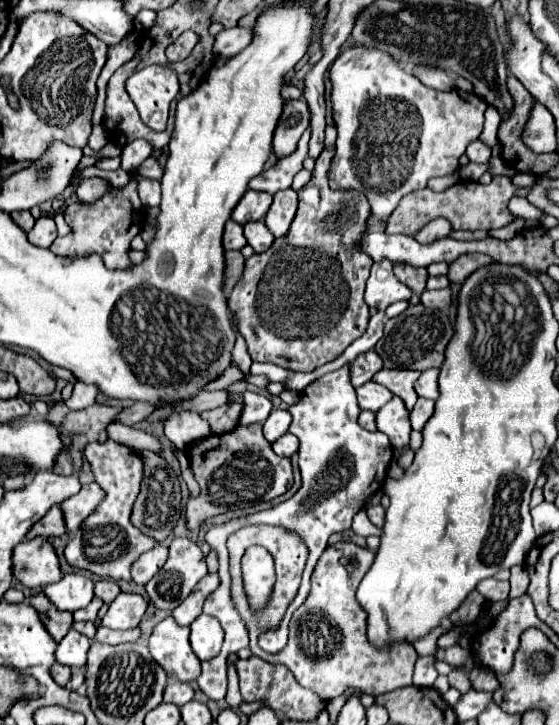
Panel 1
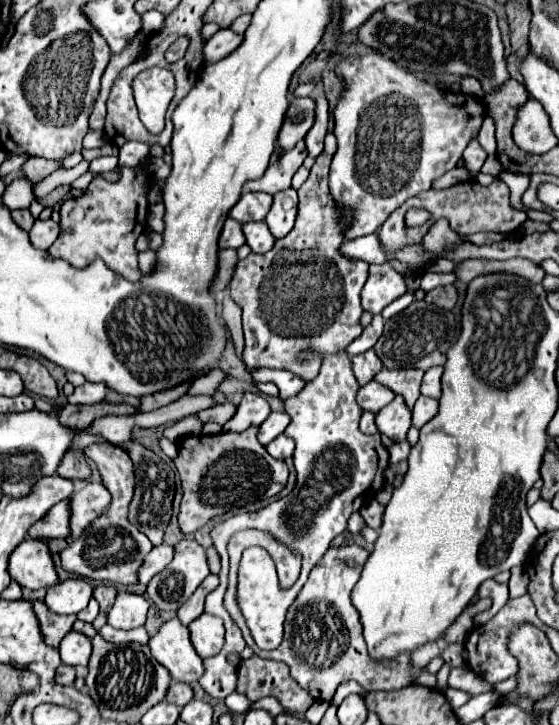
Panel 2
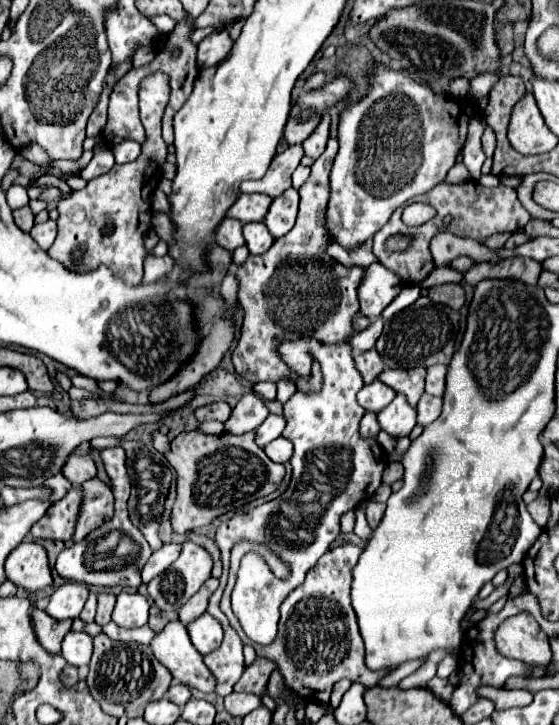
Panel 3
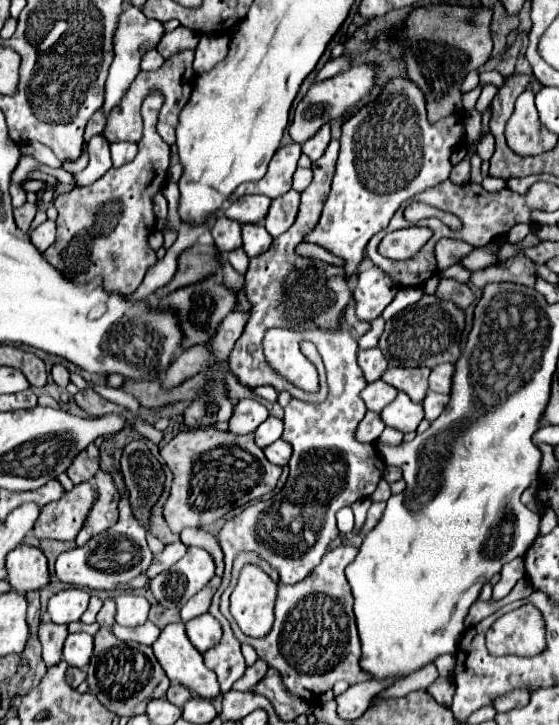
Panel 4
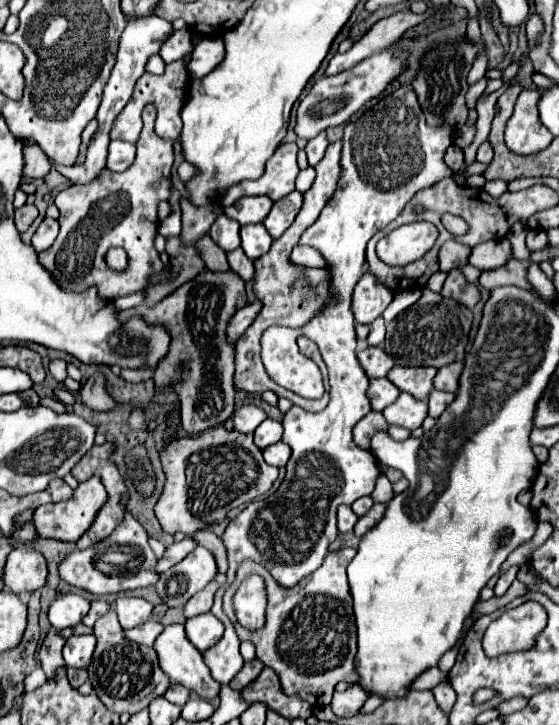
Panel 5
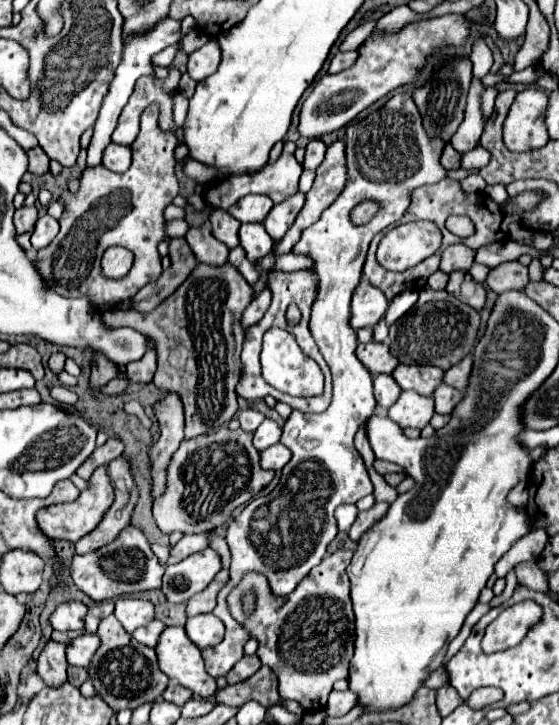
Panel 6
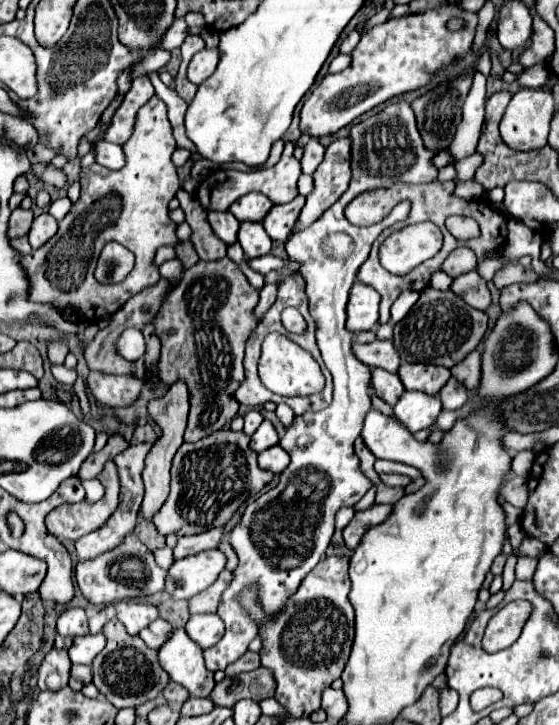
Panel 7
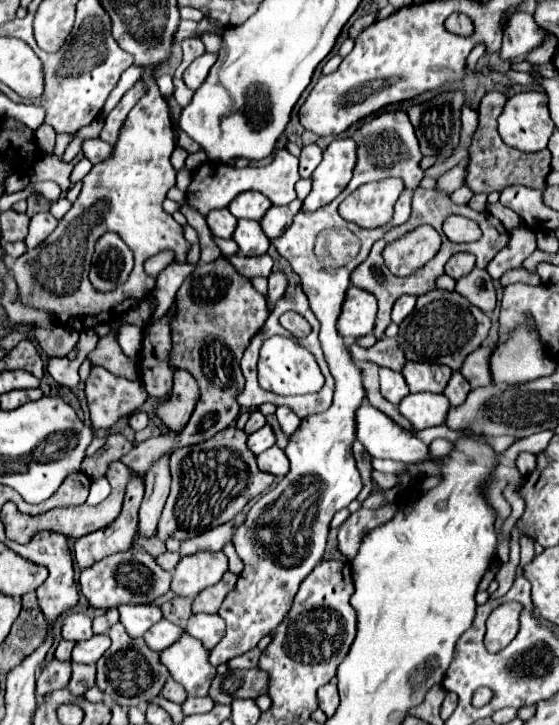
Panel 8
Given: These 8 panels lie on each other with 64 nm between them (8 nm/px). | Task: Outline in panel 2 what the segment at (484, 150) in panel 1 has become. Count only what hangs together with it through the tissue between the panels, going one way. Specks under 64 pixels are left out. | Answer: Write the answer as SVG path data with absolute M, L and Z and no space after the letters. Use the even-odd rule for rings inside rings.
M474 138L470 144L468 144L468 148L464 150L464 162L466 162L466 168L470 170L470 172L480 172L480 168L482 168L482 164L484 164L484 160L486 160L486 152L484 152L484 148L478 144L478 140Z

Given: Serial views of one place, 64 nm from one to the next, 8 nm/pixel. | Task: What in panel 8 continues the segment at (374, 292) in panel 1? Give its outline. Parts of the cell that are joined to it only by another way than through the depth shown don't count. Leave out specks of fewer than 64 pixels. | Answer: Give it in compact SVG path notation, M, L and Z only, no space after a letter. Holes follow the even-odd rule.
M350 286L344 306L342 306L340 320L338 320L340 334L350 340L370 334L370 330L374 330L376 310L378 310L376 298L370 292Z

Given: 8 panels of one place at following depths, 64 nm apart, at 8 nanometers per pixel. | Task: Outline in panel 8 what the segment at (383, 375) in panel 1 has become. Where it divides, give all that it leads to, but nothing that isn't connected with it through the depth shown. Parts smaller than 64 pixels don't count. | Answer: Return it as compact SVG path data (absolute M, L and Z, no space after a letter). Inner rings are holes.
M406 362L402 368L402 374L404 374L404 380L406 380L410 392L440 394L452 376L452 370L448 366L440 366L440 364Z

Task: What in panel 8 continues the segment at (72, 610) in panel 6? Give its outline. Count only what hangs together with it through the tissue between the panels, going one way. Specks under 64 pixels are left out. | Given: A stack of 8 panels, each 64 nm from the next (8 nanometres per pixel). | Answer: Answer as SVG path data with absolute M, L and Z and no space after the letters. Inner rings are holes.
M72 612L62 622L62 638L64 640L88 640L92 636L92 620L86 614Z

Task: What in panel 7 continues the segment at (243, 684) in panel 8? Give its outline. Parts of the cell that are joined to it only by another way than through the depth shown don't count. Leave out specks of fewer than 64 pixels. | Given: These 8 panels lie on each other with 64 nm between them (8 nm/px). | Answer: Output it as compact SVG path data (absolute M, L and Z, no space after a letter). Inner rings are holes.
M258 668L252 672L244 672L236 678L224 678L224 682L216 684L210 698L216 706L234 708L234 704L244 698L250 698L254 702L272 698L274 690L276 690L276 682L272 672L268 668Z

